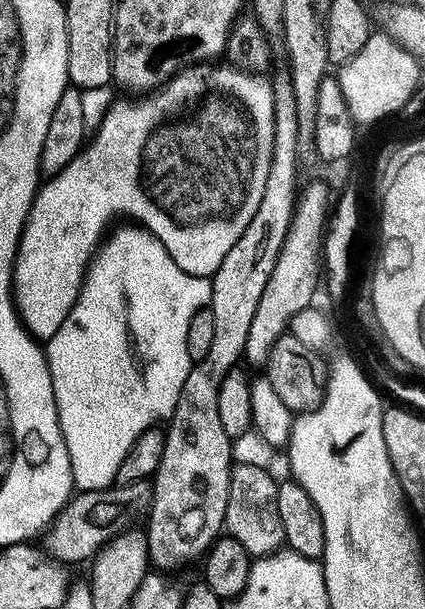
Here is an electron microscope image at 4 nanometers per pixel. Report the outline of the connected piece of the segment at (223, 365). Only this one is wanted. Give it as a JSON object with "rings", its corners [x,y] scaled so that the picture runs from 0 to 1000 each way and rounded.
{"rings":[[[656,182],[647,195],[647,235],[640,238],[638,273],[626,305],[619,307],[616,332],[579,379],[534,412],[532,424],[515,432],[496,456],[496,506],[506,524],[496,576],[487,576],[487,583],[447,604],[440,629],[431,629],[431,642],[402,668],[407,686],[386,706],[384,750],[355,783],[360,824],[351,829],[346,851],[351,918],[379,938],[416,934],[459,920],[471,908],[473,913],[489,910],[492,897],[511,887],[529,860],[539,773],[553,762],[553,749],[551,726],[534,708],[525,708],[515,685],[515,639],[534,609],[555,604],[574,585],[591,527],[685,369],[704,319],[704,243],[696,184]]]}

